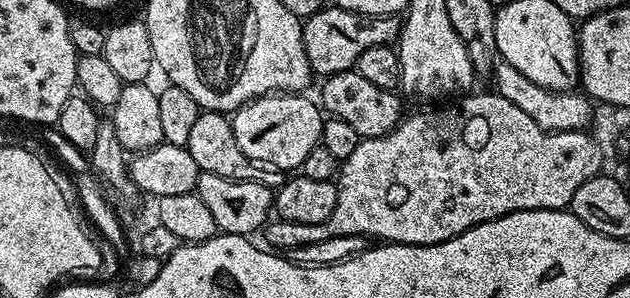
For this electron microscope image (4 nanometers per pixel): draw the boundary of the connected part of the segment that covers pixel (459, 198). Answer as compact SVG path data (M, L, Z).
M467 94L461 100L462 107L442 105L439 111L422 109L419 115L407 114L386 135L362 139L352 157L341 160L336 176L336 209L332 209L332 217L320 225L300 225L275 218L265 224L265 246L278 253L288 253L300 245L324 241L328 237L361 235L370 241L427 247L508 213L569 208L576 189L603 170L602 147L592 136L586 135L590 133L585 130L547 131L504 96L474 94Z

